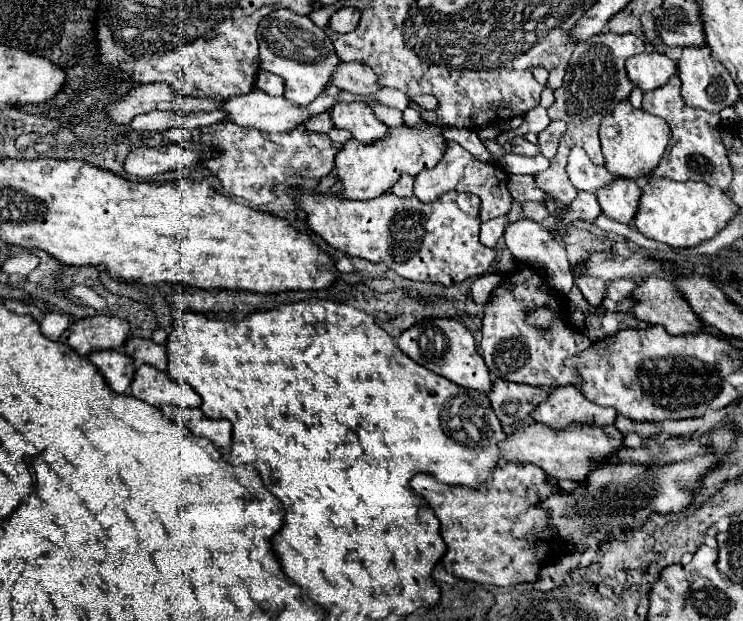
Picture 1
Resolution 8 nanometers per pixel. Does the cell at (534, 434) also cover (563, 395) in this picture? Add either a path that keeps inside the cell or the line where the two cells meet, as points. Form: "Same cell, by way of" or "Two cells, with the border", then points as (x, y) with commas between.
Two cells, with the border (536, 423), (545, 424), (546, 426), (550, 426), (550, 428), (555, 429), (565, 428), (566, 426), (569, 426), (573, 423), (600, 426), (614, 425)

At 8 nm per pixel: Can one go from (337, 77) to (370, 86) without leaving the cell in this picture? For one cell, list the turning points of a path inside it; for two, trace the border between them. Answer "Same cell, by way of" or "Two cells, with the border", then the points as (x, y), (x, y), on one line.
Same cell, by way of (368, 90)

